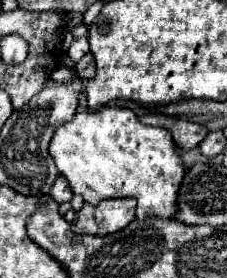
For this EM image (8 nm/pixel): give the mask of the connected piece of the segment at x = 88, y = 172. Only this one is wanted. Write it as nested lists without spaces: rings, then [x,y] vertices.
[[[103,107],[77,113],[71,123],[65,123],[59,127],[59,131],[55,131],[49,153],[55,159],[59,173],[67,177],[71,189],[87,203],[97,205],[105,199],[135,199],[139,221],[145,221],[147,217],[177,219],[175,213],[179,211],[179,187],[187,171],[185,163],[181,161],[179,147],[167,129],[143,125],[129,107]]]

